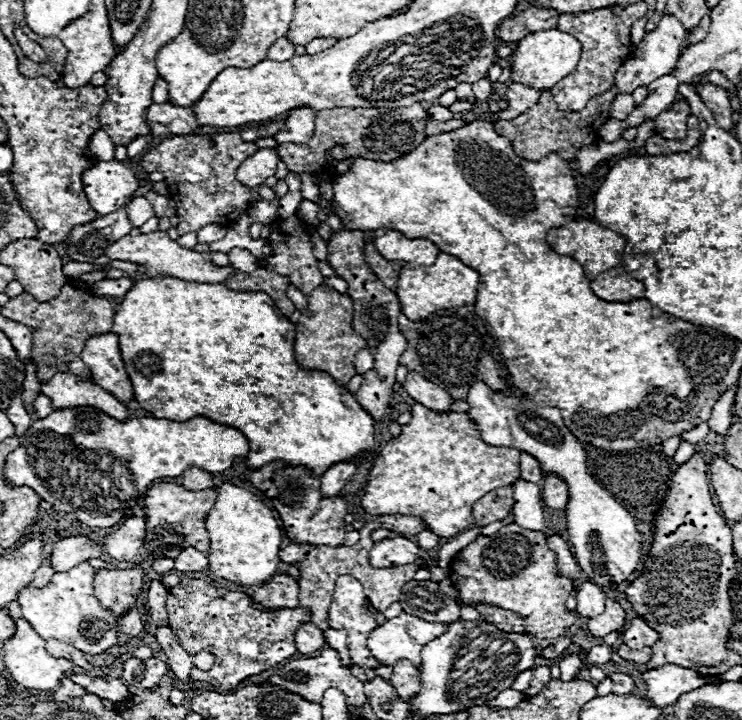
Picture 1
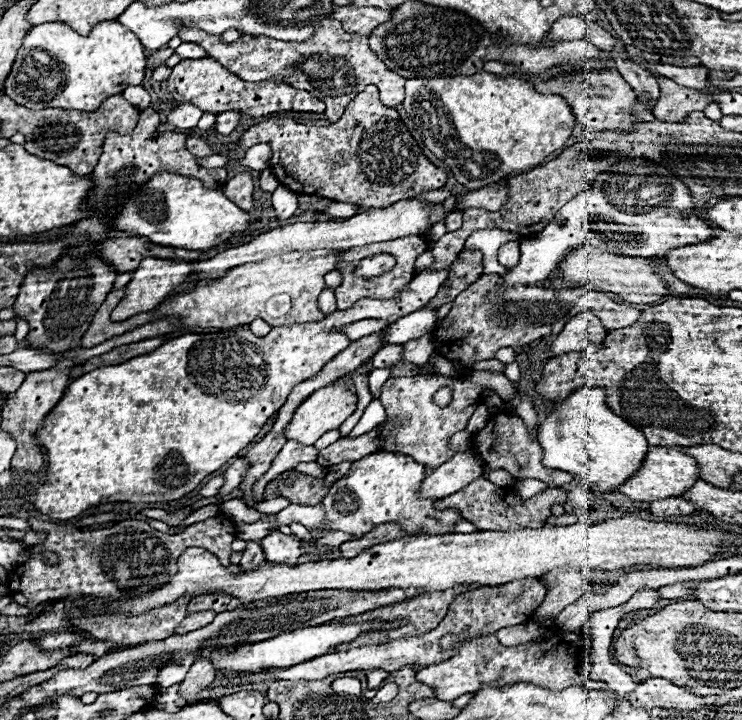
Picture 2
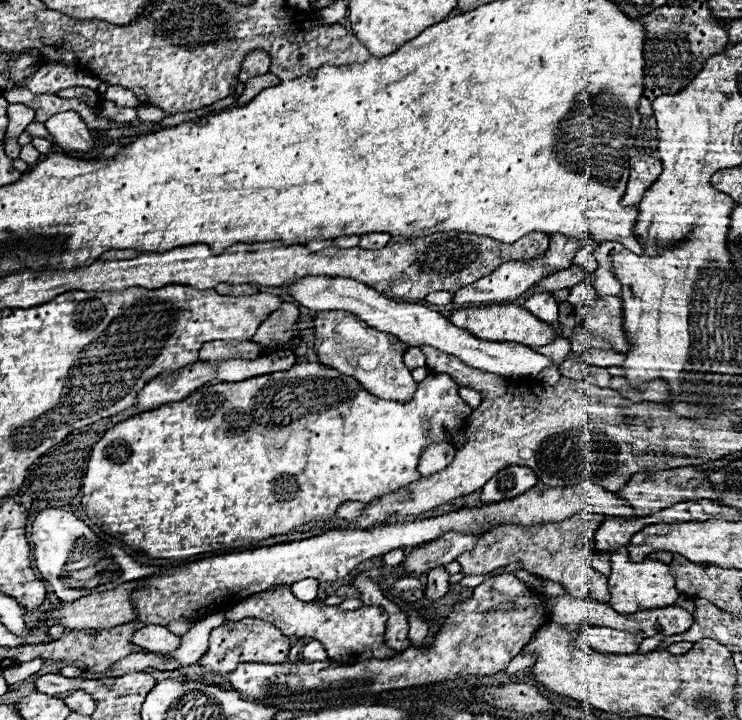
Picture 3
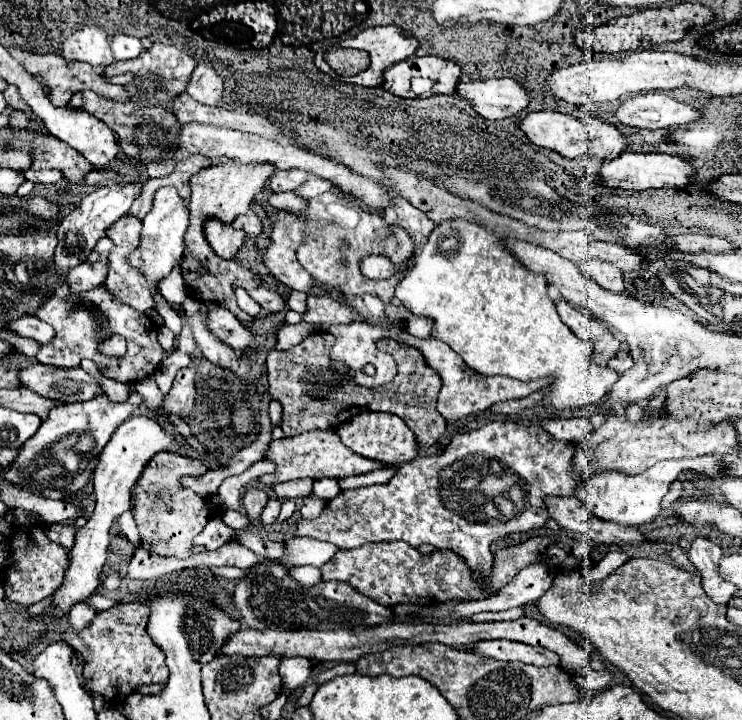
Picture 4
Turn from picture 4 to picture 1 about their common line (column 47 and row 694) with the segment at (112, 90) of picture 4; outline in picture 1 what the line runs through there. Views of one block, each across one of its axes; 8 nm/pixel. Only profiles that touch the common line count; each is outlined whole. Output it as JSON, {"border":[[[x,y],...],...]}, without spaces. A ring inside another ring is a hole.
{"border":[[[64,678],[64,680],[60,682],[60,688],[54,692],[54,696],[52,696],[50,700],[54,700],[54,702],[66,702],[68,698],[82,696],[82,694],[86,694],[84,688],[80,688],[78,684],[74,684],[70,678]]]}

